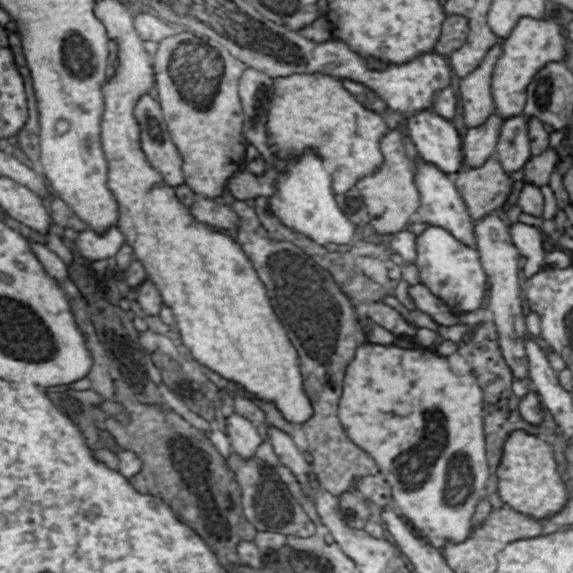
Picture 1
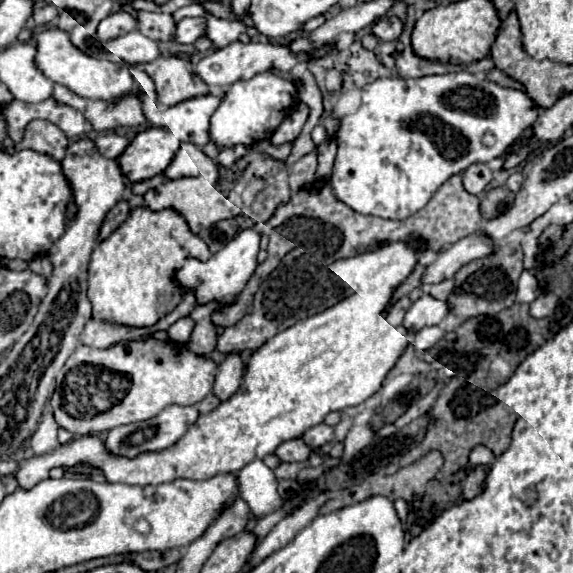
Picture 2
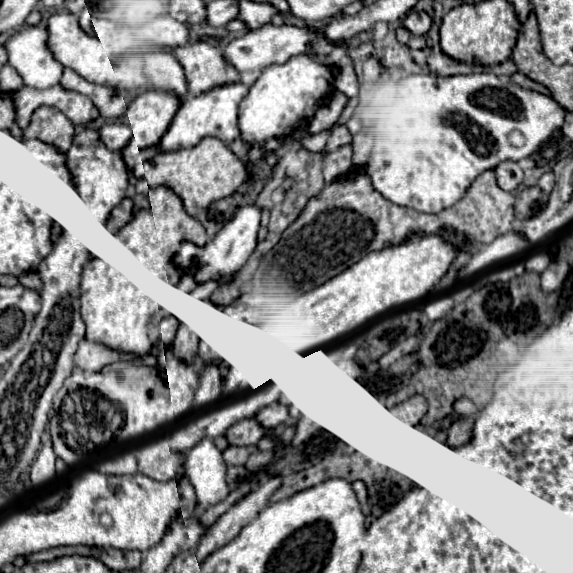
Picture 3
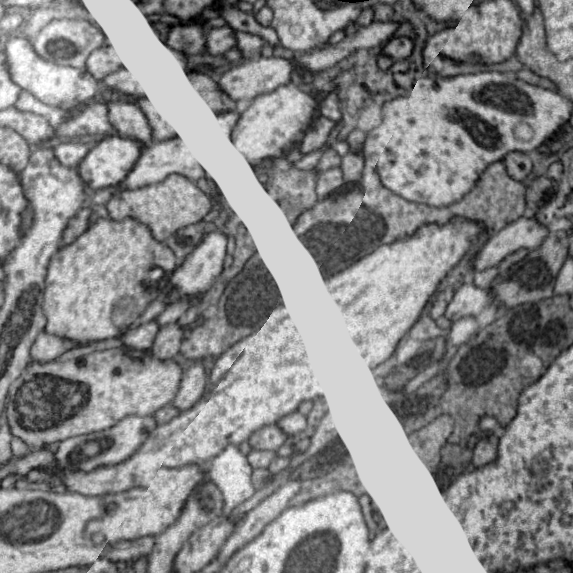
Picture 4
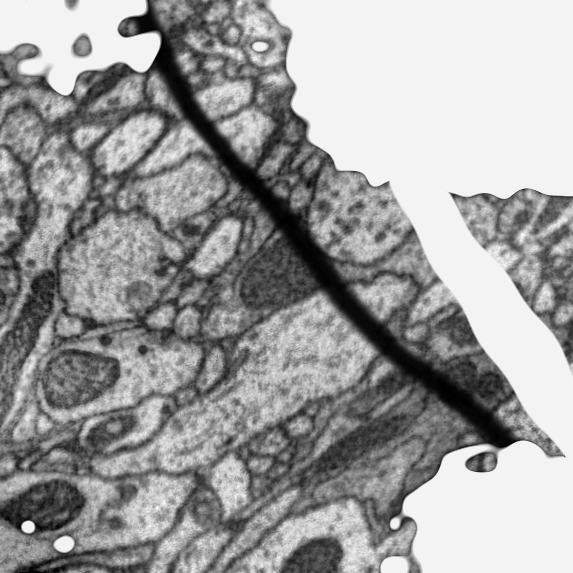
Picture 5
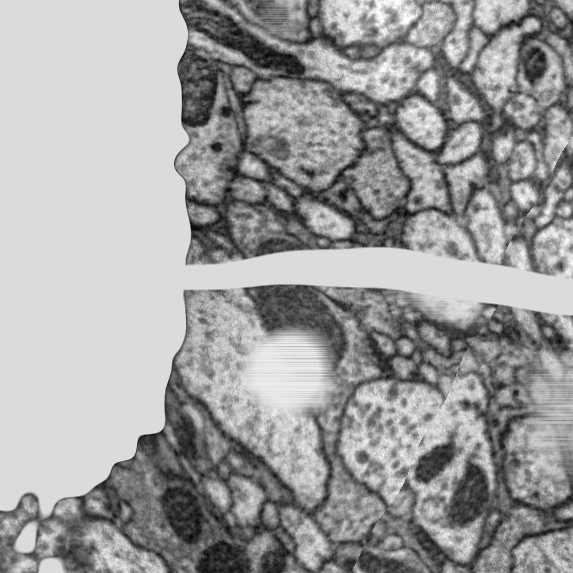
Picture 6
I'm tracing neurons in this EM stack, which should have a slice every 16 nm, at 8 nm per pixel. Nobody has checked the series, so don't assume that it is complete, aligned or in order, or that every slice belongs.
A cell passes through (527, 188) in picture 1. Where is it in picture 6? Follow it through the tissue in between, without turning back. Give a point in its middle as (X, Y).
(525, 193)

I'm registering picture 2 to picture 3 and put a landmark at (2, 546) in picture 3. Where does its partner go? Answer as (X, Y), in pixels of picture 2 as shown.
(33, 563)

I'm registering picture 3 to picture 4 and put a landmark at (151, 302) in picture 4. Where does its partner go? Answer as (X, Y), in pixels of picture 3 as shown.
(184, 278)

